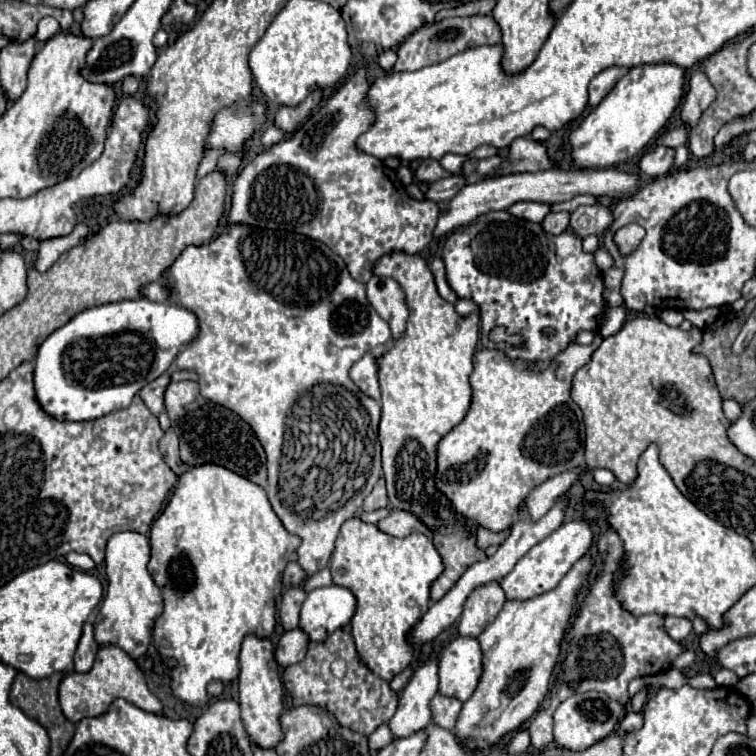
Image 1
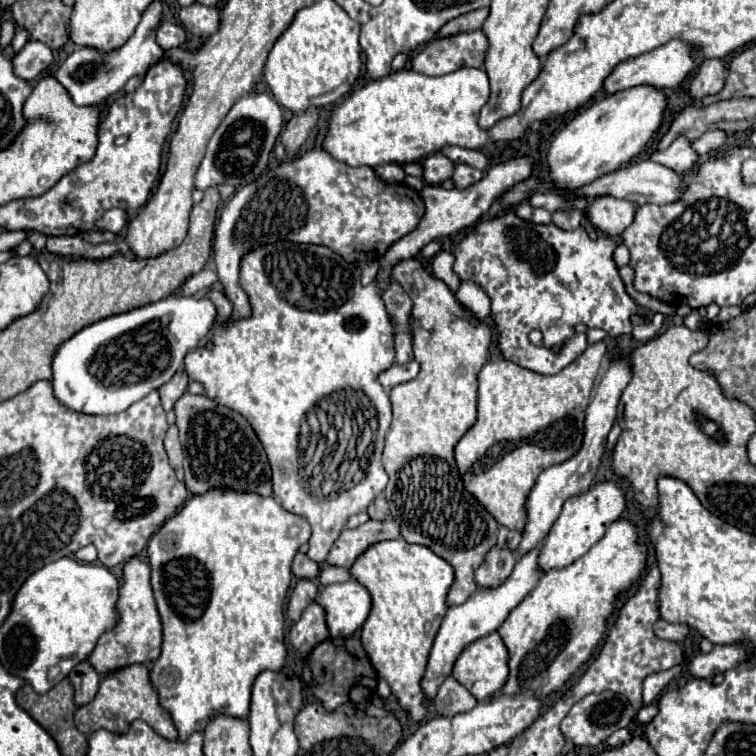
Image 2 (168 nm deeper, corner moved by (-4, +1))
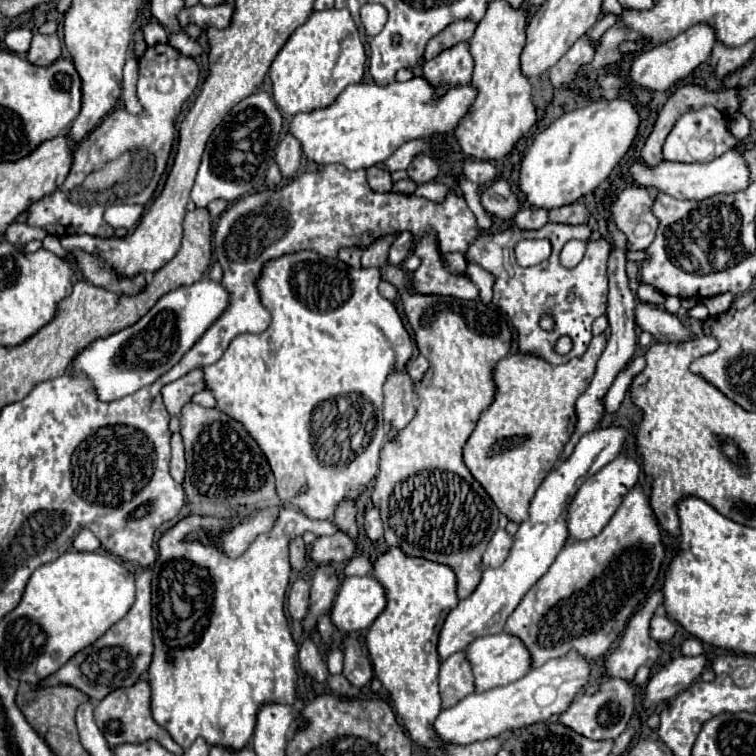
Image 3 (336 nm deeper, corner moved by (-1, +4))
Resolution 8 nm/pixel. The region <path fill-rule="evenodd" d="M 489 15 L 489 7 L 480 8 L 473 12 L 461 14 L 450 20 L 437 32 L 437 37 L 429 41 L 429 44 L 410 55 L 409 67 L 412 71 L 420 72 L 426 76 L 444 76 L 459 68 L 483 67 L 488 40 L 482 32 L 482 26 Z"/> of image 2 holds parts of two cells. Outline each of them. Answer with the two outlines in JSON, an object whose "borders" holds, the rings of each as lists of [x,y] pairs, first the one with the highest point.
{"borders":[[[[489,7],[480,8],[473,12],[461,14],[453,20],[450,20],[437,32],[437,37],[445,38],[455,36],[464,32],[474,32],[481,30],[486,18],[489,15]]],[[[482,29],[445,38],[435,37],[417,53],[410,55],[409,67],[412,71],[426,76],[444,76],[444,74],[465,67],[480,68],[483,67],[486,49],[488,49],[488,40]]]]}

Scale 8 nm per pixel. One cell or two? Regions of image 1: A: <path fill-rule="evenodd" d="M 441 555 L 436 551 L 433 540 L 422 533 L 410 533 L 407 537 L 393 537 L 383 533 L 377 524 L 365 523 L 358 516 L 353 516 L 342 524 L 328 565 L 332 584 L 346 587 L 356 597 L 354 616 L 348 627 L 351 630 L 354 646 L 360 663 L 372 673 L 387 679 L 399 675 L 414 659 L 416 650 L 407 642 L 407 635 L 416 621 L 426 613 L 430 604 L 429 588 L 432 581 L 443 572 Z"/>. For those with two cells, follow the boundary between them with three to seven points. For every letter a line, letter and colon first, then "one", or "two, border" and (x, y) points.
A: one

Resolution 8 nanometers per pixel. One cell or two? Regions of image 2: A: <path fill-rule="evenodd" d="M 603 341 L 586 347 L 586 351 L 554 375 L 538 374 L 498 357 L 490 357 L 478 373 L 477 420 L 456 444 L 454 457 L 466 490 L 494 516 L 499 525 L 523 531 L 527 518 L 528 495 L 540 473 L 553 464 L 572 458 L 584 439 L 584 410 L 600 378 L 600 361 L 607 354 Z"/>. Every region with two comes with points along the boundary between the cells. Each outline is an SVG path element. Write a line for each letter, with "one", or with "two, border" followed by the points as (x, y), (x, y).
A: one

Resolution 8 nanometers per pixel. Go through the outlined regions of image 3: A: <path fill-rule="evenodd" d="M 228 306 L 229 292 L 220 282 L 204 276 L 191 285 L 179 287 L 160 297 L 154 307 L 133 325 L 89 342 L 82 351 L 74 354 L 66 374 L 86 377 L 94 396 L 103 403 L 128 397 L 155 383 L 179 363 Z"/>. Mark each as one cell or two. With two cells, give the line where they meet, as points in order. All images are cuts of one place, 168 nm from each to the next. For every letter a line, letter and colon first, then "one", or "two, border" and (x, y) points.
A: one

